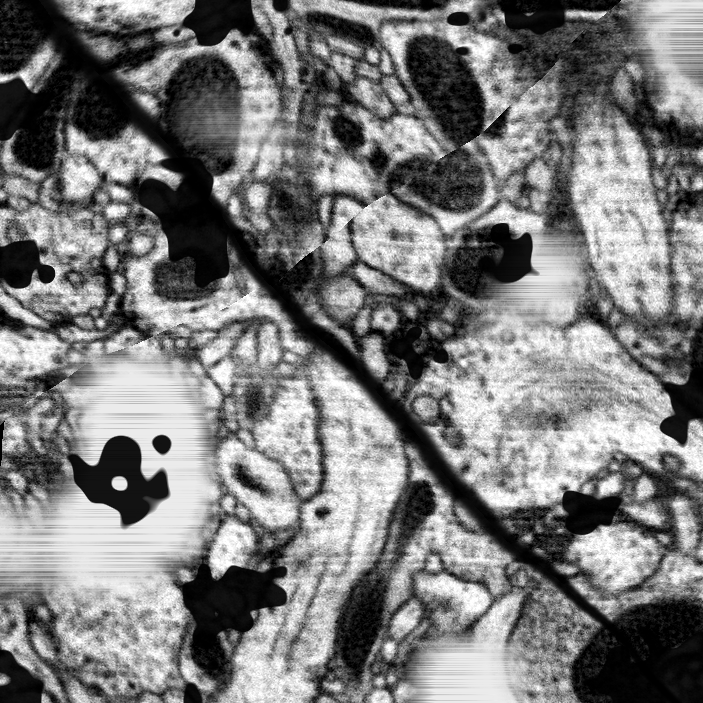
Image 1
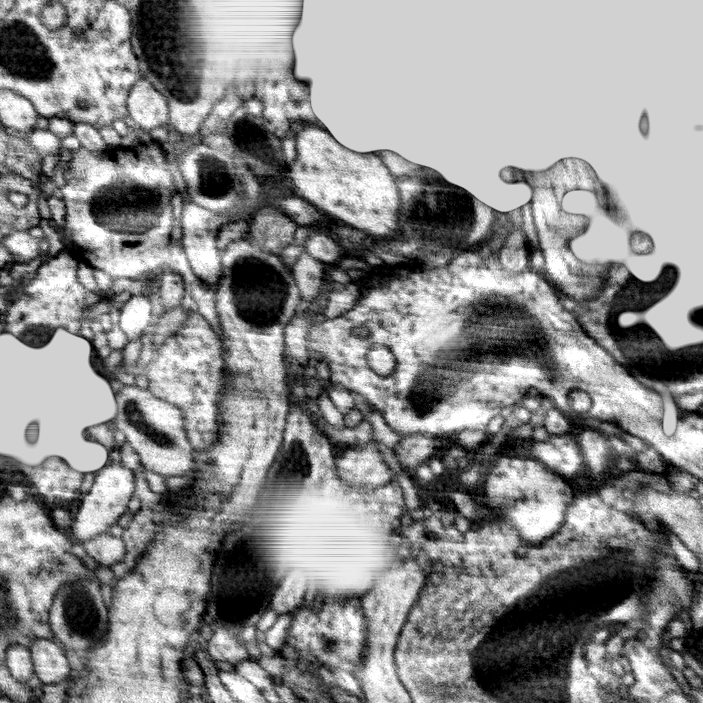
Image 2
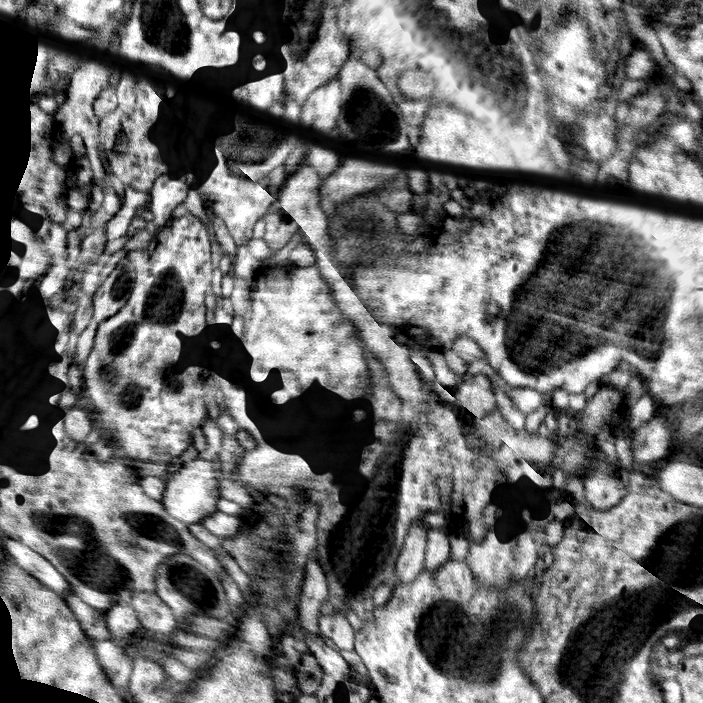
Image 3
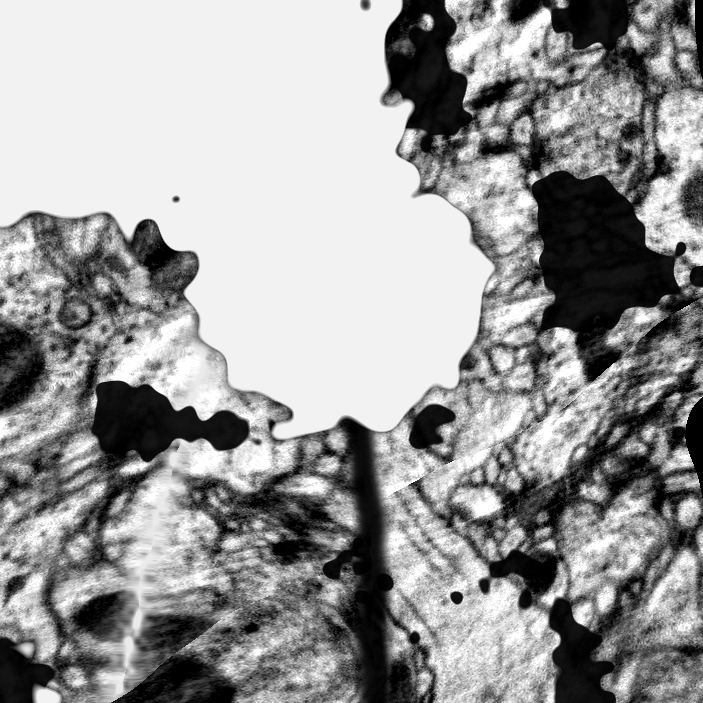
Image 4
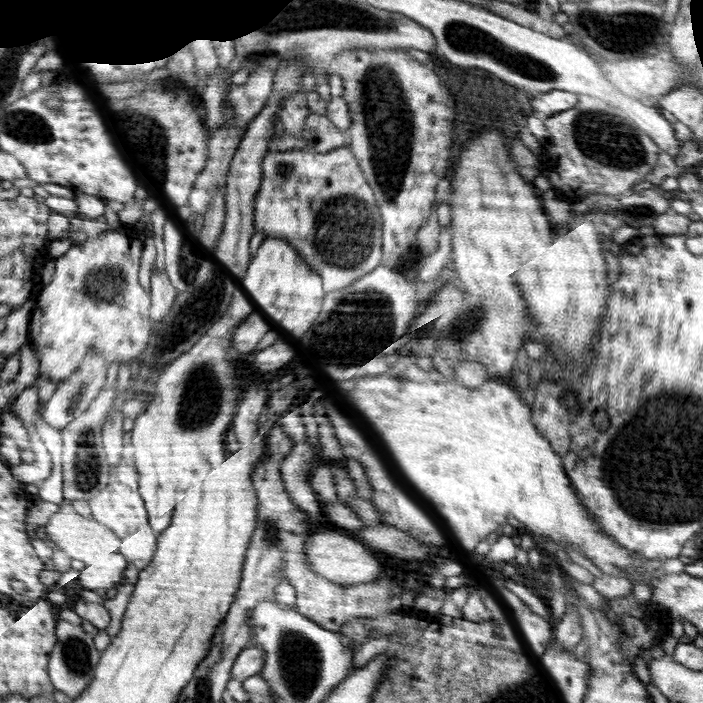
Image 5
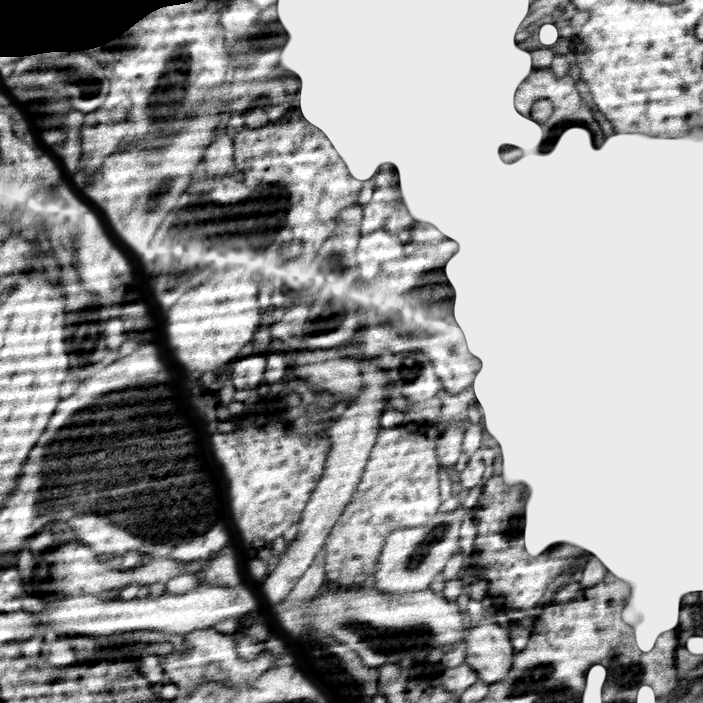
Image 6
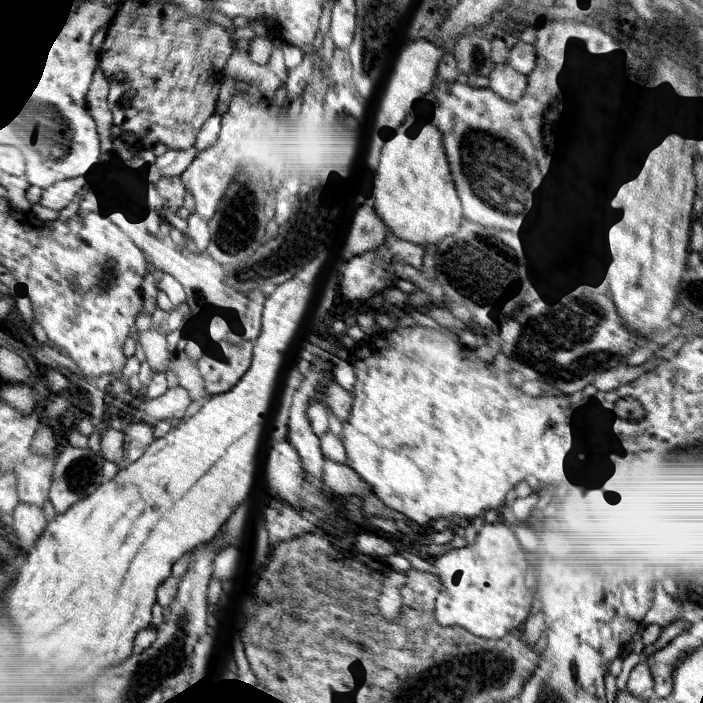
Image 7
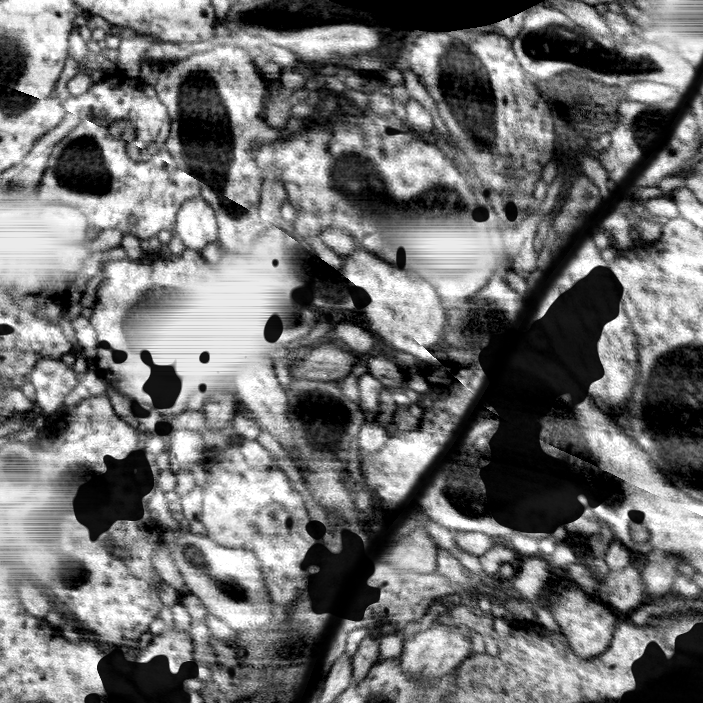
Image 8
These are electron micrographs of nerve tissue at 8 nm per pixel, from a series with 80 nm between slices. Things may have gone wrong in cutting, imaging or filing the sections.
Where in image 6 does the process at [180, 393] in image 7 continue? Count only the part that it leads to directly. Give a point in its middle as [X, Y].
[487, 649]

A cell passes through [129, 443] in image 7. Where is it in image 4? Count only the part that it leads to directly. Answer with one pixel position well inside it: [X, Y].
[484, 539]

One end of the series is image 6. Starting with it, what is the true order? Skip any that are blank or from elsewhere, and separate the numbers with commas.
6, 3, 8, 2, 1, 5, 4, 7

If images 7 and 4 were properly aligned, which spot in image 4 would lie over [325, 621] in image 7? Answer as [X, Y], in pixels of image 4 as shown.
[306, 641]

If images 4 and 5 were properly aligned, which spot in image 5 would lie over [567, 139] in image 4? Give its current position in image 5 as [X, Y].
[14, 242]

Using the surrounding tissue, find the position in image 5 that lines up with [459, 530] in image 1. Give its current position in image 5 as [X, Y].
[319, 573]

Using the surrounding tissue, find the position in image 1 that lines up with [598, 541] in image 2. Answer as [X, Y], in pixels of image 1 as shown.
[682, 583]

